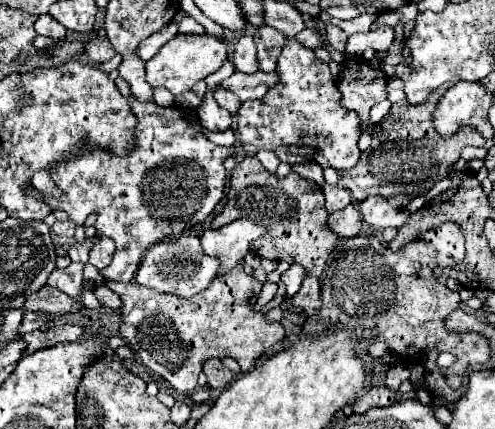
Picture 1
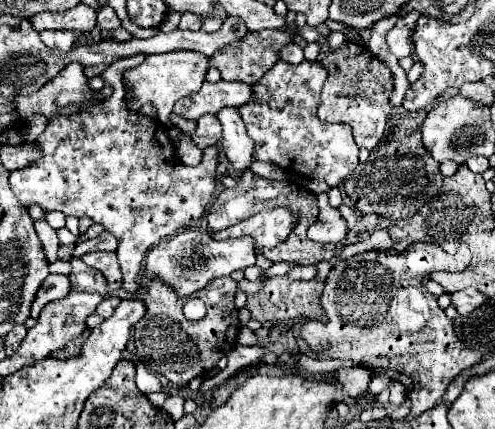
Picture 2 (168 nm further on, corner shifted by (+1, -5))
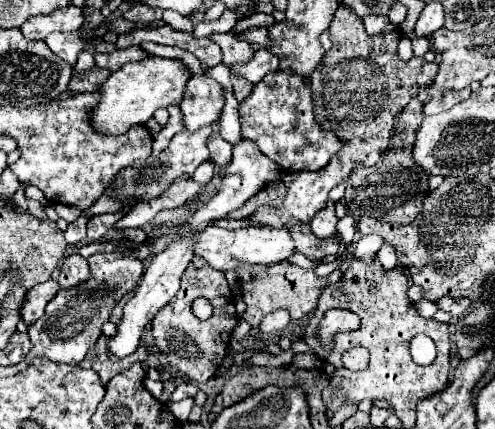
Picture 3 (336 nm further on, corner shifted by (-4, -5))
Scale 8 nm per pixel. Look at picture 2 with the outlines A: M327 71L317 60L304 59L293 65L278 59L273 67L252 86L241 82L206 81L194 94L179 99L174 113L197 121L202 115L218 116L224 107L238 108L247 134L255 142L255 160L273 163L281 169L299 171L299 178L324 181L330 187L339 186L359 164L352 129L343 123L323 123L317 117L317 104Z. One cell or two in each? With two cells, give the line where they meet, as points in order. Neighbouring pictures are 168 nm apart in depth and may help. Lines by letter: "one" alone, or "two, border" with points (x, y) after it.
A: two, border (252, 86), (251, 97), (237, 107)

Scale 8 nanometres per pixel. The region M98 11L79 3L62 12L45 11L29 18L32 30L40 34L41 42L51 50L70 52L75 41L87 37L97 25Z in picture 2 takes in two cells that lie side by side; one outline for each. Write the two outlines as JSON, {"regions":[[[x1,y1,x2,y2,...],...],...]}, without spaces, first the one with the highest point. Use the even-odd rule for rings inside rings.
{"regions":[[[79,3,67,11,36,13,29,18,29,21,32,30,39,34,48,30,77,30,89,33,97,25,97,15,97,10,84,3]],[[48,30,42,31,40,34,41,42,44,46,51,50,59,50,63,52,70,52,75,41,82,37,87,37,88,33,84,31,69,31,69,30]]]}

